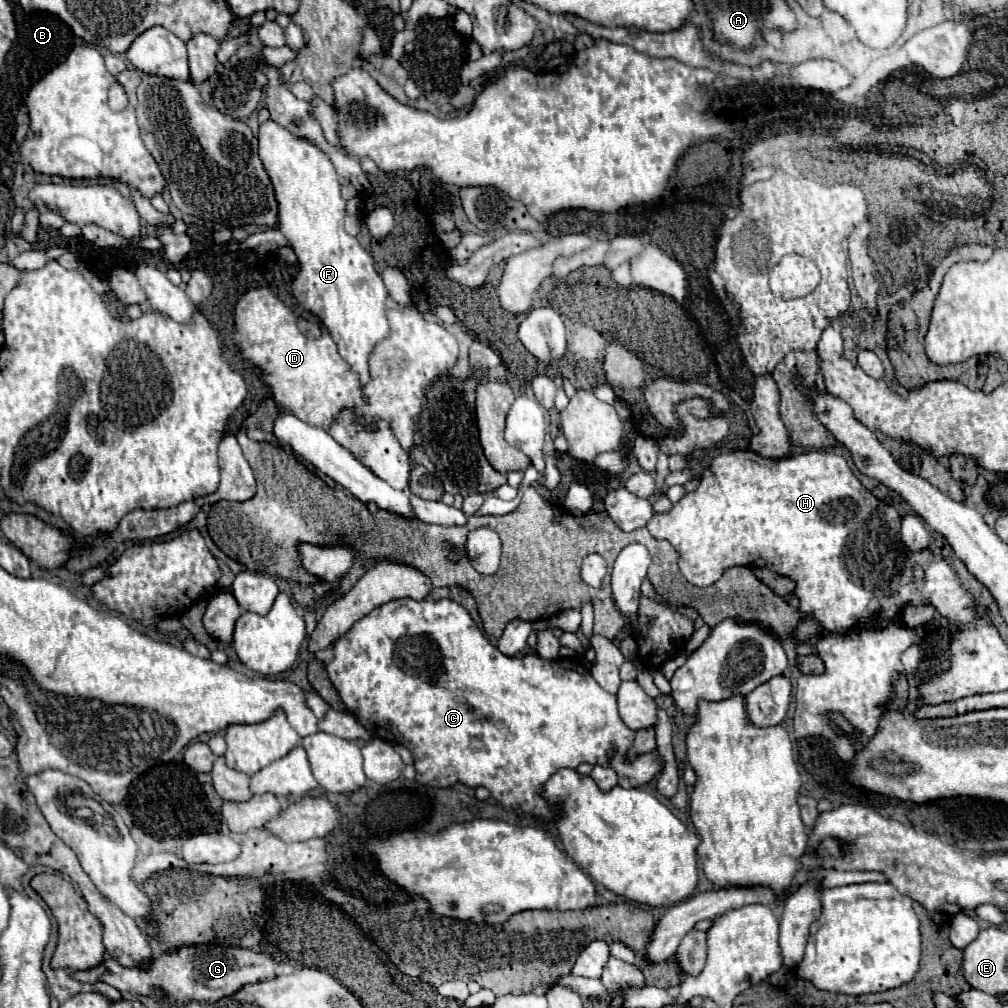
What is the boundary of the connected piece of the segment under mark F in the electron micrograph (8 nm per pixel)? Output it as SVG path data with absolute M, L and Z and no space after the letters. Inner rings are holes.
M267 119L259 125L259 157L271 177L271 183L275 187L275 197L279 203L279 231L289 239L293 251L299 257L301 271L291 283L293 297L301 303L303 309L309 309L315 313L327 331L333 335L335 343L339 345L341 357L361 375L361 381L369 381L369 353L373 347L383 341L389 335L389 325L385 317L387 309L387 289L383 279L373 267L373 257L369 251L365 251L355 237L351 237L343 229L345 219L345 201L341 197L341 183L339 175L325 151L311 143L309 139L301 139L293 135L291 131L285 131L279 123L273 119Z

